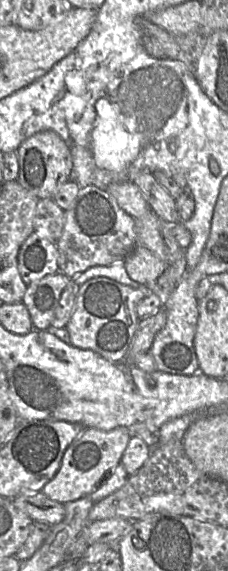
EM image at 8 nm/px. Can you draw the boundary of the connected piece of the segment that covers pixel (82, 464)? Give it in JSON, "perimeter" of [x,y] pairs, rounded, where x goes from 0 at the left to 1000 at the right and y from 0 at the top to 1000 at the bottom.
{"perimeter":[[[539,746],[482,755],[421,750],[368,751],[285,790],[254,827],[189,853],[184,863],[224,876],[276,883],[395,867],[531,811],[531,802],[575,764],[575,751]]]}

